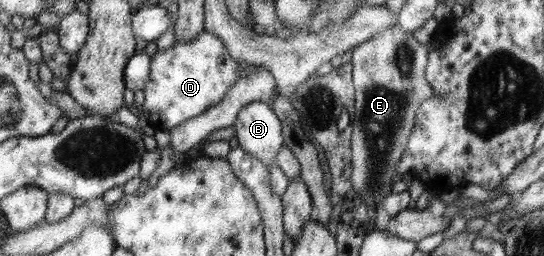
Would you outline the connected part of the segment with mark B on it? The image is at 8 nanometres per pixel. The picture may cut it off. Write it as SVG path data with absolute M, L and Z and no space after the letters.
M256 102L246 105L239 111L234 132L240 147L266 167L278 161L280 148L285 144L283 124L269 104Z

